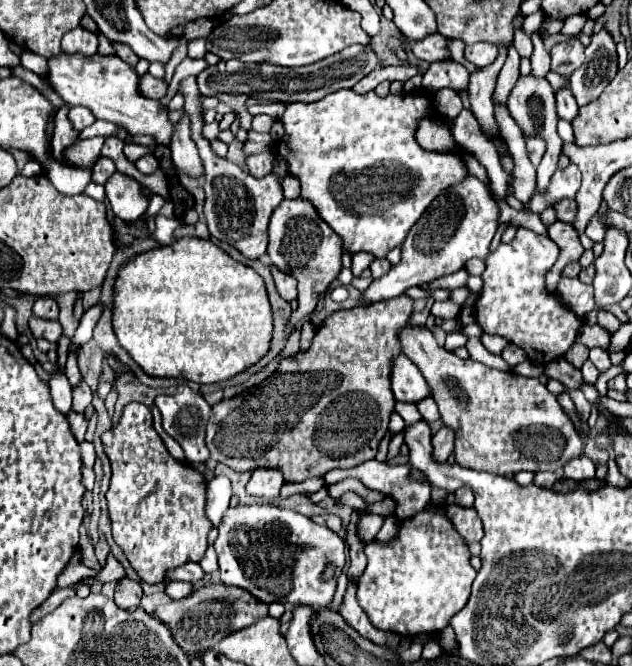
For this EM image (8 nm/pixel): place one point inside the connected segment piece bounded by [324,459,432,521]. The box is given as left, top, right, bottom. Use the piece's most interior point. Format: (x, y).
(411, 495)

